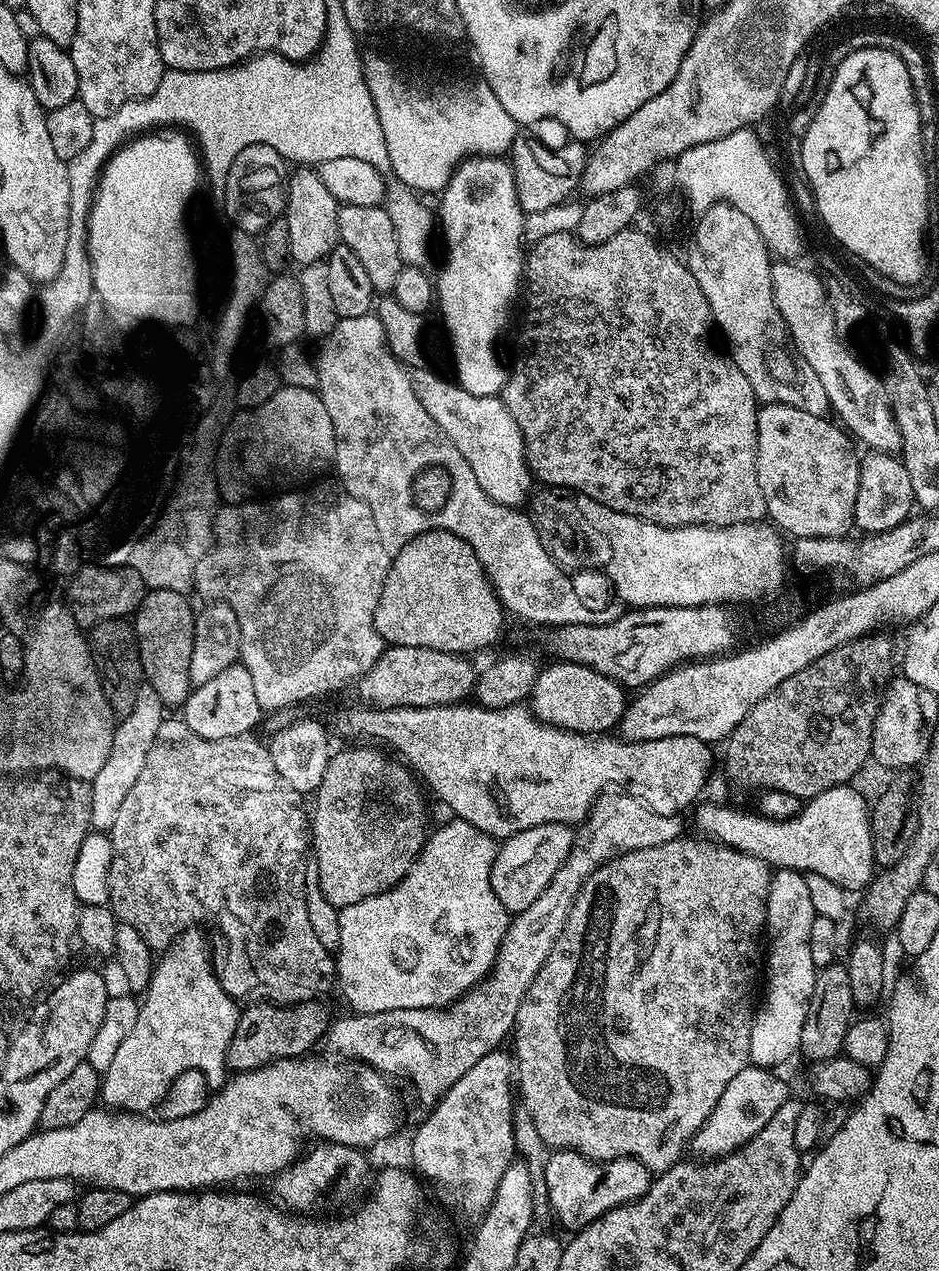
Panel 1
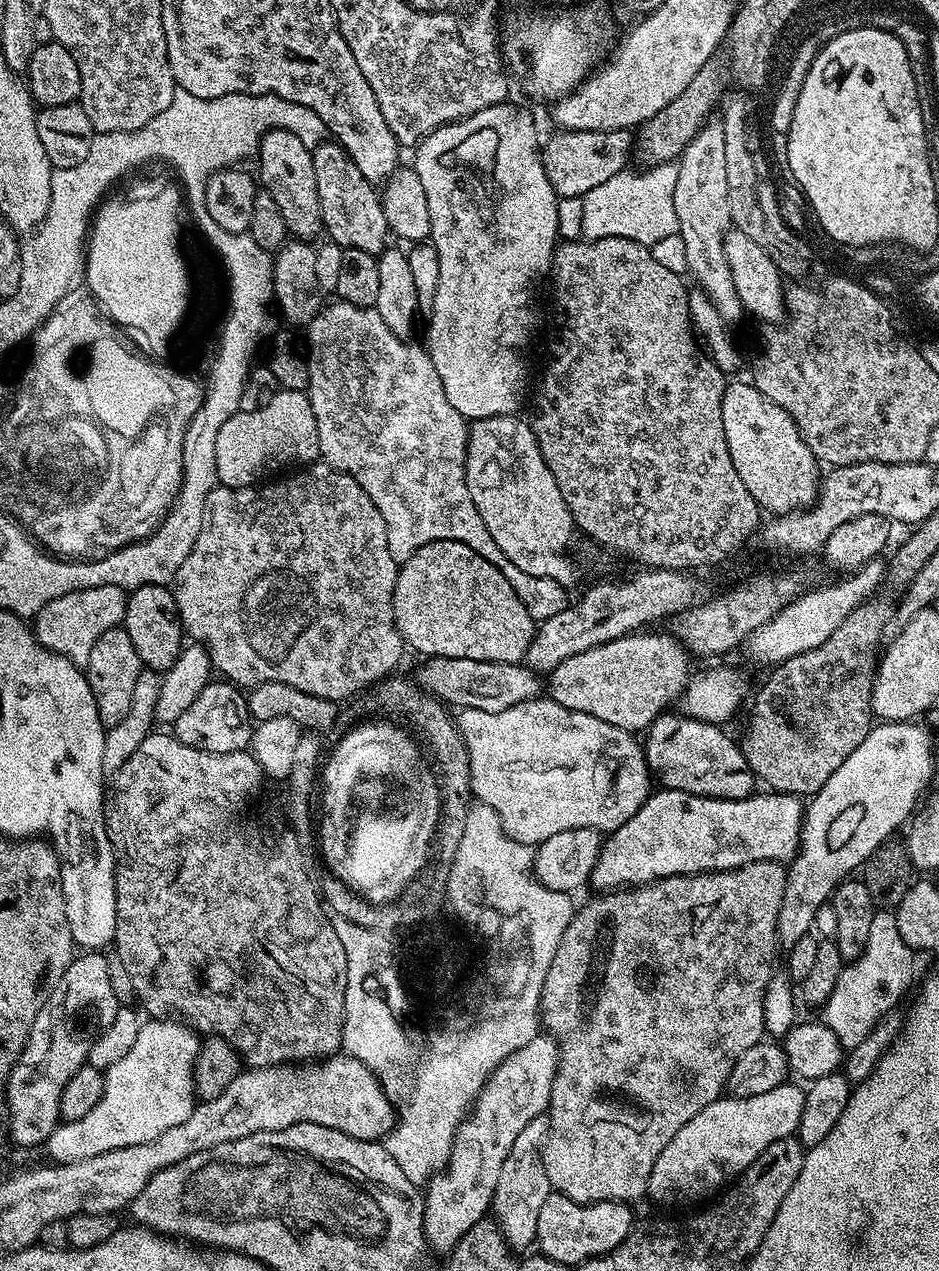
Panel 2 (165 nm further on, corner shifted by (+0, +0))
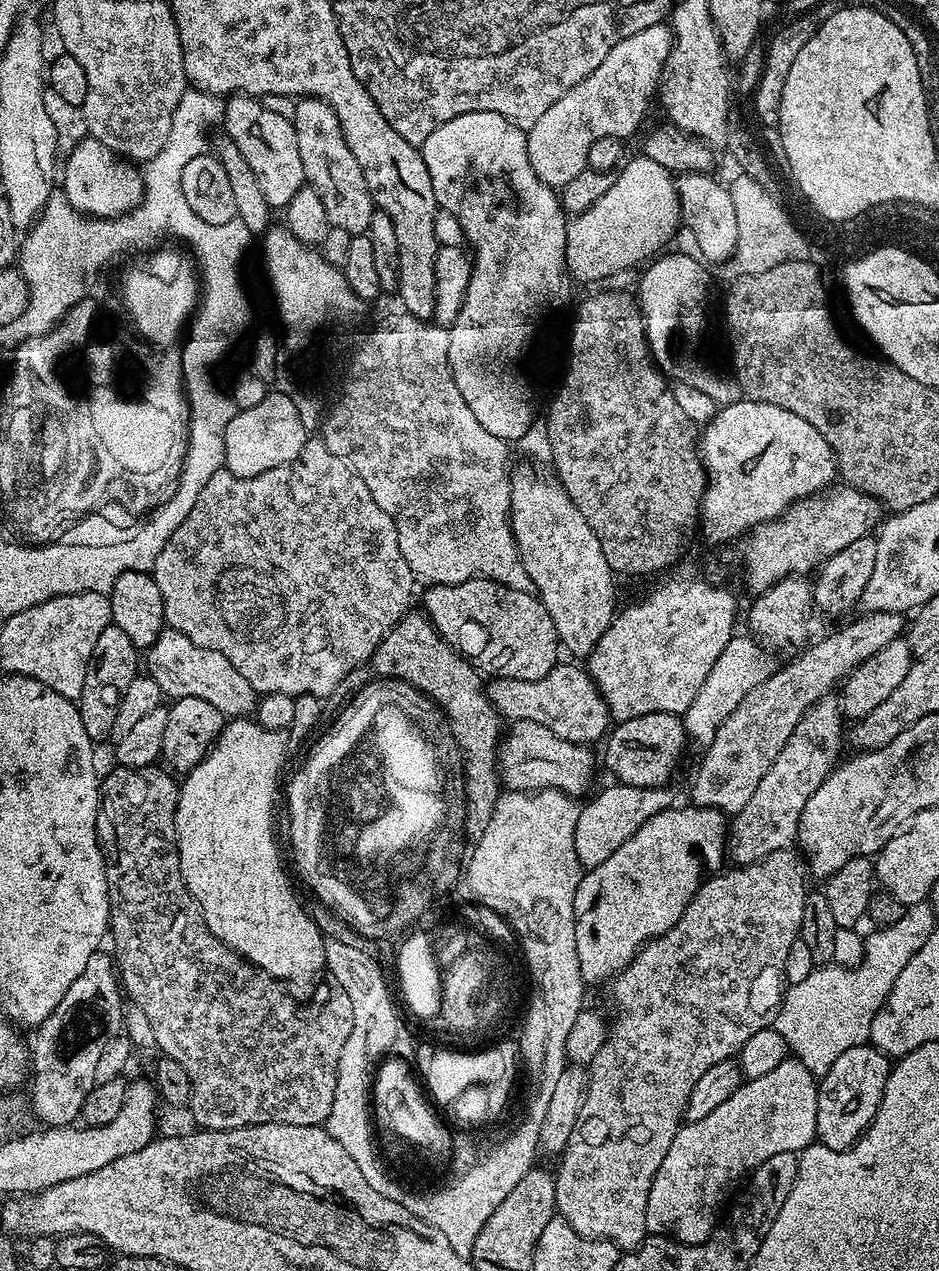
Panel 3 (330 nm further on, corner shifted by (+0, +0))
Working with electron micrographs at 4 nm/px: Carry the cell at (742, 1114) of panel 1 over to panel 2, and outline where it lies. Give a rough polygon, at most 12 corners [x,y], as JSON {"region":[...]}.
{"region":[[805,1089],[728,1094],[650,1170],[660,1204],[727,1189],[795,1133]]}

